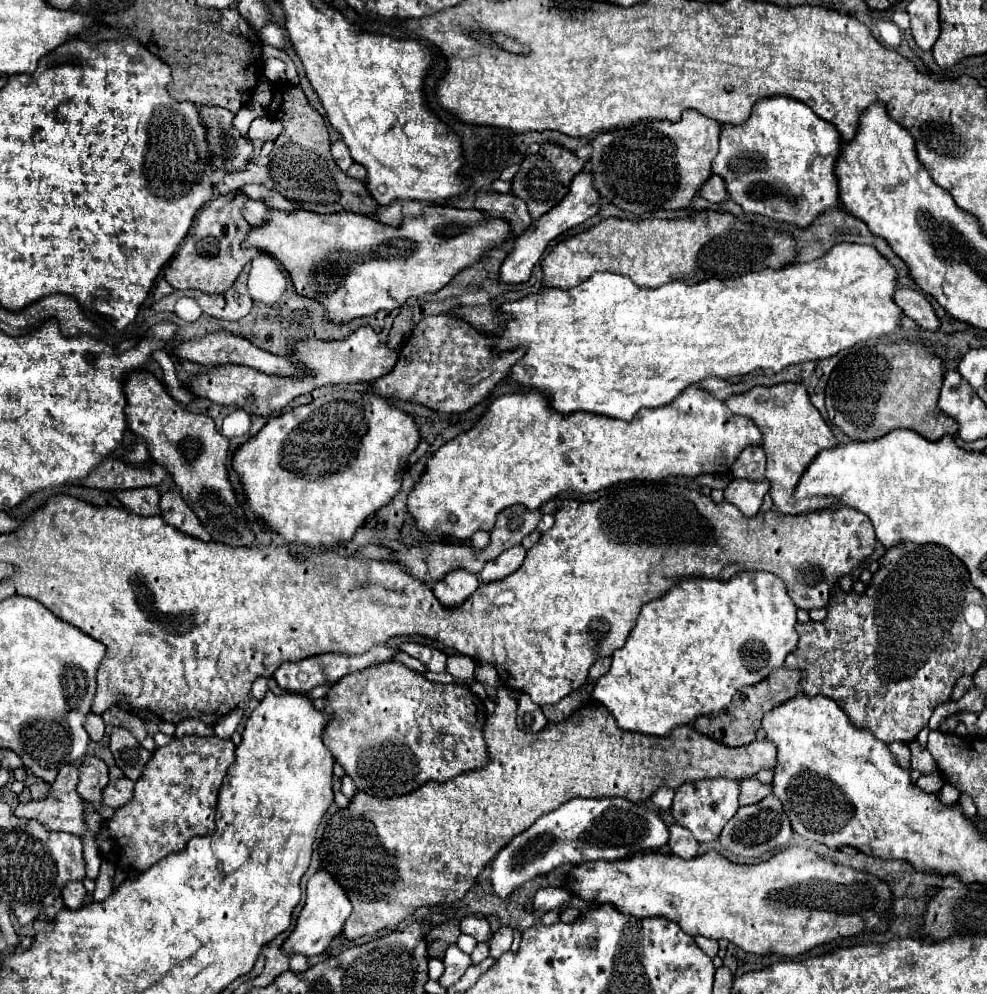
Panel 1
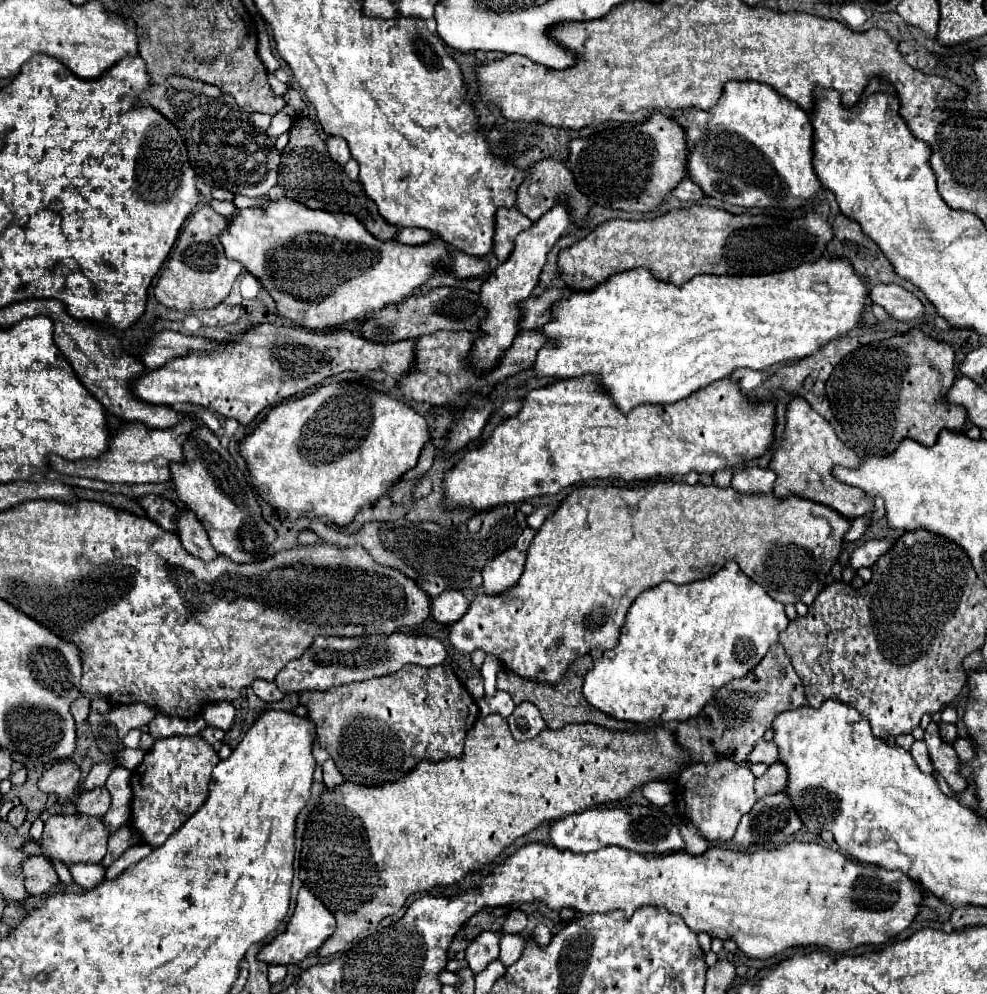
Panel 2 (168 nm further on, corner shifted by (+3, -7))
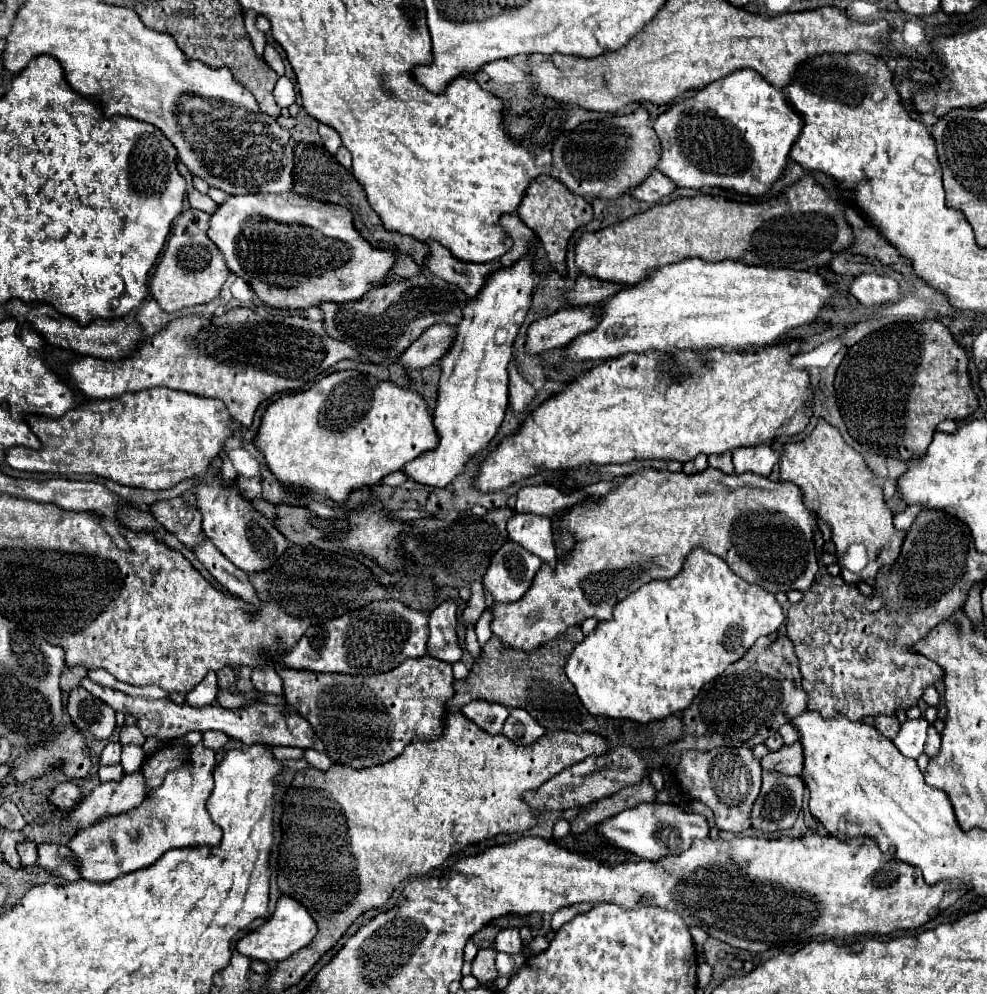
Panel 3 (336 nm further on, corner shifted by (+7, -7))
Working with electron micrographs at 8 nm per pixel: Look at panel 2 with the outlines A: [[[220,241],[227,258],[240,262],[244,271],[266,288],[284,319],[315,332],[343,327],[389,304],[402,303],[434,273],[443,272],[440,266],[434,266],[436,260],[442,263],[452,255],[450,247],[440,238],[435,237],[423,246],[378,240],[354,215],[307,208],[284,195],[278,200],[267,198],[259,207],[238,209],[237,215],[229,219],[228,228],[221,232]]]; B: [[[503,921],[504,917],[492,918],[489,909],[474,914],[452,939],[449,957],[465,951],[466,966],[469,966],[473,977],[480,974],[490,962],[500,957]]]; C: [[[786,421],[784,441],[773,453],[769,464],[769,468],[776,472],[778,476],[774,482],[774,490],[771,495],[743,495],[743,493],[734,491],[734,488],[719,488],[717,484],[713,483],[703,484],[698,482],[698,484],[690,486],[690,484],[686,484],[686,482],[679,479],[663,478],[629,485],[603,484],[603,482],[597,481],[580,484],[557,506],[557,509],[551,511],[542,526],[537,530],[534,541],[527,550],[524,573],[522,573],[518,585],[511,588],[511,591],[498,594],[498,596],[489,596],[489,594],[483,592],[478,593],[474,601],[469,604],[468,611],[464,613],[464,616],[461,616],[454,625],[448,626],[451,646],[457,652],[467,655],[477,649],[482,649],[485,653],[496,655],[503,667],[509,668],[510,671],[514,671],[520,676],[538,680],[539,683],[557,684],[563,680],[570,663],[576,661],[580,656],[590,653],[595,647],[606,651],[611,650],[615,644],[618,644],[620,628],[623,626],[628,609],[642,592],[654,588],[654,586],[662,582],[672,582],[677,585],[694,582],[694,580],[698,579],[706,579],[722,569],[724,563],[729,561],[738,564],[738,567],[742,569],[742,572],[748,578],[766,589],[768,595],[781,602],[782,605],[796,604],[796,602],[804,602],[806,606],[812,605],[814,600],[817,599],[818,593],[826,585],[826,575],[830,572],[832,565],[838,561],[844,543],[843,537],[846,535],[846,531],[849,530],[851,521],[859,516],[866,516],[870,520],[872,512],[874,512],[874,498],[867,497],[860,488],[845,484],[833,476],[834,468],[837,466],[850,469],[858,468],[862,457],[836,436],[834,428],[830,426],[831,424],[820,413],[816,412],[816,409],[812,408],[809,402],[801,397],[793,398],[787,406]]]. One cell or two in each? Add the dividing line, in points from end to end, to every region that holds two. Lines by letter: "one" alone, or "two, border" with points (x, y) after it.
A: one
B: two, border (499, 932), (492, 930), (482, 931), (465, 947), (465, 950)
C: two, border (772, 494), (779, 498), (795, 494), (829, 505), (850, 521)

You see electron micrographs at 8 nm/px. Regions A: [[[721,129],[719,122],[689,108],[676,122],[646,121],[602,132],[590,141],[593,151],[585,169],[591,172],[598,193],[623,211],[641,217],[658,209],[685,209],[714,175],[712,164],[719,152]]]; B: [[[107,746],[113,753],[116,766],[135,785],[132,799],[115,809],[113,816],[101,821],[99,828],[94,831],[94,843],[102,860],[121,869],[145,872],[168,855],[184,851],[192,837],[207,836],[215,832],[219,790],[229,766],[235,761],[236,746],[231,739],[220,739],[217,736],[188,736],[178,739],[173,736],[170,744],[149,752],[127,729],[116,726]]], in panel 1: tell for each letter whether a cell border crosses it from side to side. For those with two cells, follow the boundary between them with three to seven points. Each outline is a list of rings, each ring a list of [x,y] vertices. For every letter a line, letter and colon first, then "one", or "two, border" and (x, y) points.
A: one
B: two, border (152, 752), (144, 767), (136, 782)

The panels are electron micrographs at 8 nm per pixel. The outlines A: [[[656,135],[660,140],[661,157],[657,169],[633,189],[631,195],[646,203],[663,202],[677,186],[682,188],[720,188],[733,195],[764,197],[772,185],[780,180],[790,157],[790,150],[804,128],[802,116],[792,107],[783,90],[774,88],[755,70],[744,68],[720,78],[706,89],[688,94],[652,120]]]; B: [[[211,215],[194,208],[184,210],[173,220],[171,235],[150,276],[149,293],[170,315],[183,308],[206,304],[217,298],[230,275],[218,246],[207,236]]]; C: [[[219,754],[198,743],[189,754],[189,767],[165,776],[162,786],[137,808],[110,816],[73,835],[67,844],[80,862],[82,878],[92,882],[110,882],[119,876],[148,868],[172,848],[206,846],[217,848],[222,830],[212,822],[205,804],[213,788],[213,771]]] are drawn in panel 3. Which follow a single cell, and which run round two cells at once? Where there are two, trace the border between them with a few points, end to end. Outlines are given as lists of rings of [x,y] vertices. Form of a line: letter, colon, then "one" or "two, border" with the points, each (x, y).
A: two, border (656, 169), (664, 173), (676, 187)
B: one
C: one

